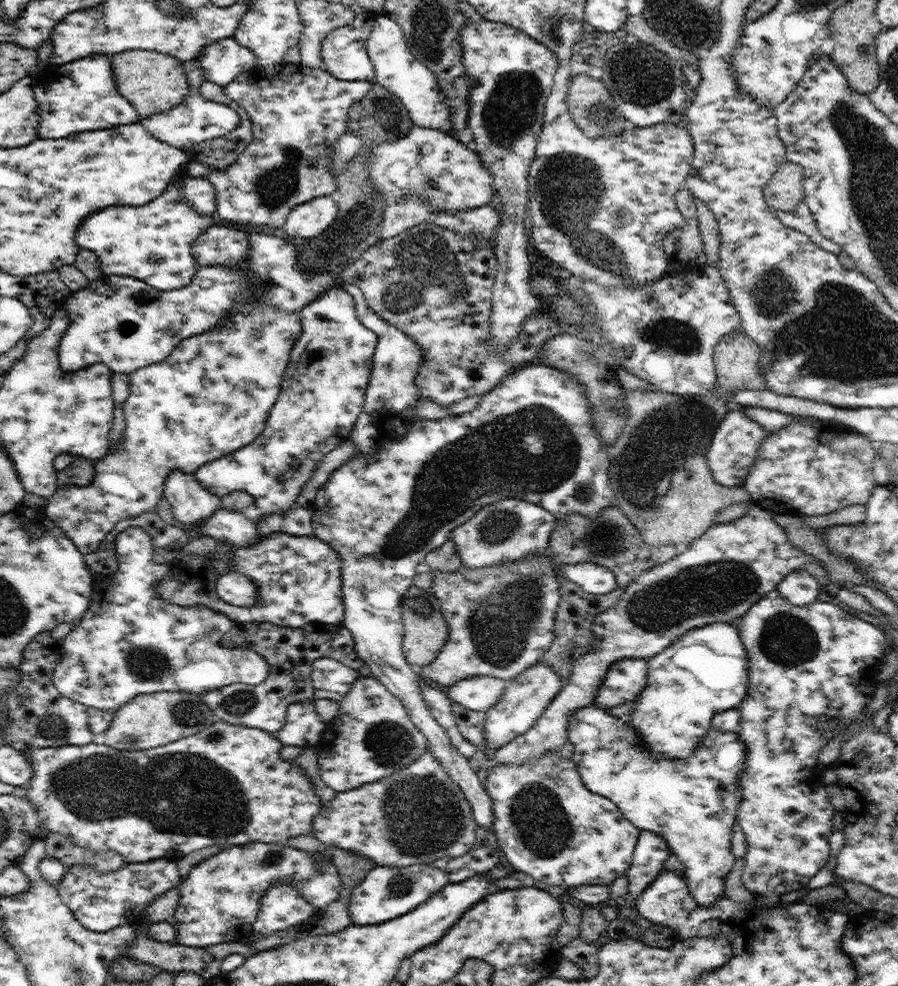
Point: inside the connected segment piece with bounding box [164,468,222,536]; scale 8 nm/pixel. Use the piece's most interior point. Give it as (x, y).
(191, 504)

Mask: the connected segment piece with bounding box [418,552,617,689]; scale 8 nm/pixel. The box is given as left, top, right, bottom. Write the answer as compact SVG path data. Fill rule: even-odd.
M529 554L524 559L520 558L518 561L508 561L508 563L502 563L502 565L496 565L496 567L484 567L484 568L466 568L462 566L460 570L456 572L442 572L441 570L435 571L434 584L430 590L434 593L434 596L440 601L442 607L443 617L446 619L449 626L449 635L445 645L440 649L437 657L425 667L421 667L418 671L427 681L440 686L441 688L448 688L448 686L454 686L459 680L464 680L470 677L492 676L494 678L502 679L505 682L509 682L513 678L516 678L521 672L524 672L529 666L534 666L541 656L550 648L550 645L554 640L554 627L555 616L559 602L561 599L561 586L564 581L572 581L577 585L580 585L586 592L591 595L605 595L610 591L613 591L617 587L617 578L615 574L606 566L598 566L596 564L572 564L566 565L566 568L562 568L562 565L558 566L554 563L554 557L548 554Z

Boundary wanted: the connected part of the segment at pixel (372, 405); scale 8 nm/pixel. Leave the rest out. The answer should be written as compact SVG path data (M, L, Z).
M343 281L341 284L341 288L354 298L358 321L378 336L365 403L348 438L356 444L355 453L359 452L359 454L369 456L375 450L382 450L387 442L394 442L402 438L418 418L415 406L422 396L416 379L419 368L426 361L426 356L424 356L423 349L418 346L419 344L412 340L412 337L383 320L366 305L362 290L354 282Z

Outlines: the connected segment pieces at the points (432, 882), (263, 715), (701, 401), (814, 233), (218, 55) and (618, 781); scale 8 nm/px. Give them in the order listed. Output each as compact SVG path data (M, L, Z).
M433 863L405 867L375 866L351 891L348 913L354 925L373 925L398 918L428 901L449 883L445 870Z
M238 621L221 638L221 642L232 649L254 649L267 660L269 673L264 682L256 686L234 683L206 692L203 694L204 704L218 717L218 720L267 730L274 734L284 726L285 714L291 704L314 700L311 679L314 661L320 658L334 658L354 670L364 665L363 660L356 654L351 632L342 622L292 628L271 622Z
M740 330L728 333L717 342L713 360L717 374L717 390L712 394L684 396L662 391L627 390L628 422L616 442L609 449L611 456L610 486L618 507L638 529L648 544L665 546L673 544L677 554L682 554L691 542L700 538L716 523L717 514L733 504L752 503L750 493L742 487L727 487L713 479L706 453L718 426L725 421L726 413L734 406L733 394L737 390L764 390L766 381L759 368L761 353L757 344Z
M802 204L797 207L796 212L784 212L776 210L776 217L782 224L794 228L803 234L806 234L812 242L816 242L820 248L838 254L841 251L840 245L827 239L819 230L816 230L817 224L809 208Z
M233 37L211 42L194 59L201 66L205 81L224 87L230 85L241 72L254 68L258 63L254 53L240 46Z
M596 704L581 708L574 713L570 716L568 725L569 741L574 748L572 758L582 783L590 792L614 802L624 818L638 829L658 834L686 868L687 887L696 904L702 908L710 908L716 900L725 895L724 880L735 863L731 849L731 835L734 822L737 821L738 807L742 803L738 777L744 772L747 759L745 746L738 733L722 732L710 726L698 743L698 748L695 748L689 757L680 760L649 751L630 723L612 716L606 709L597 707Z

